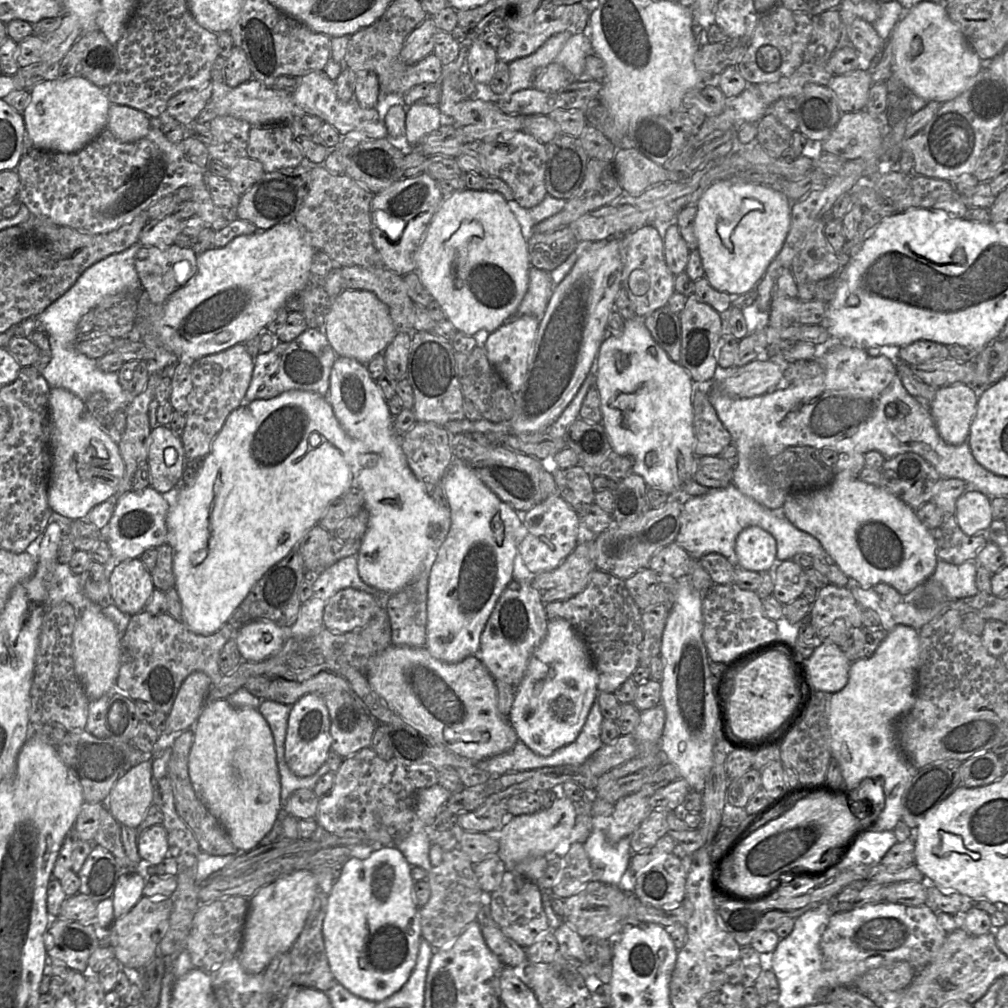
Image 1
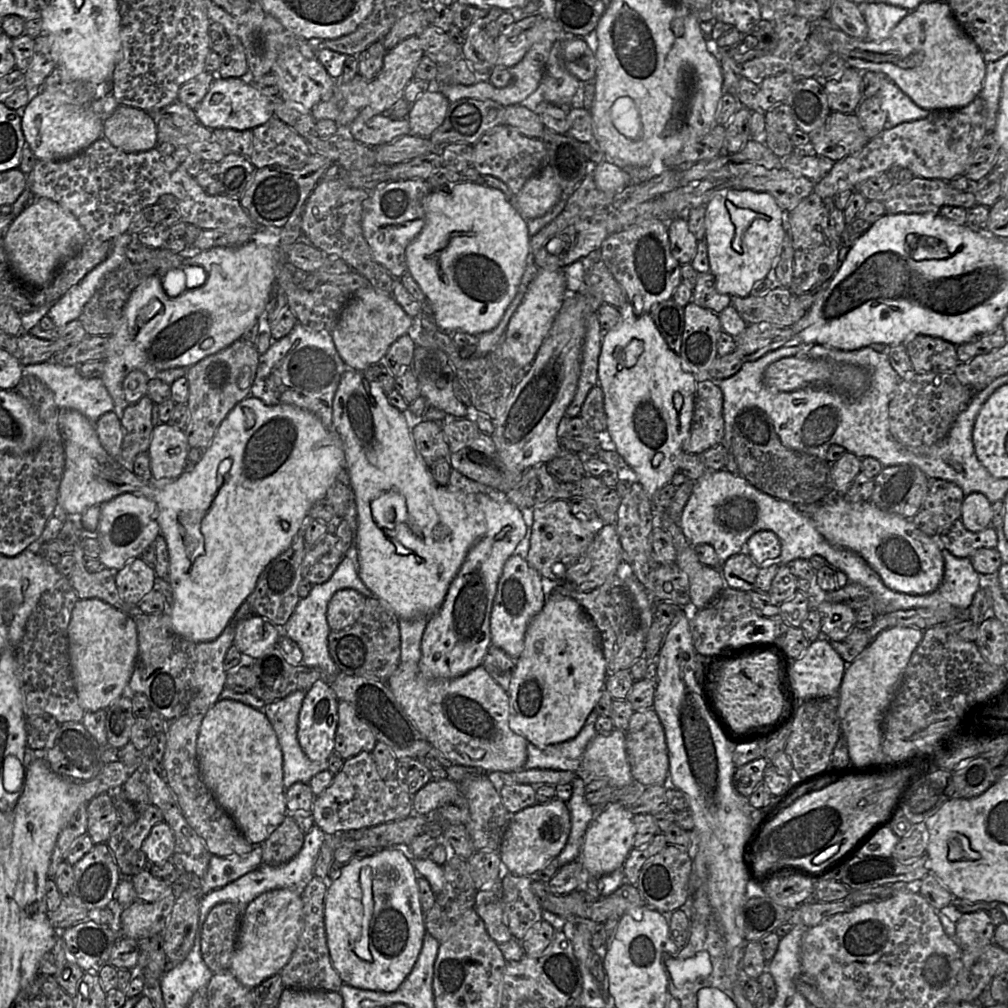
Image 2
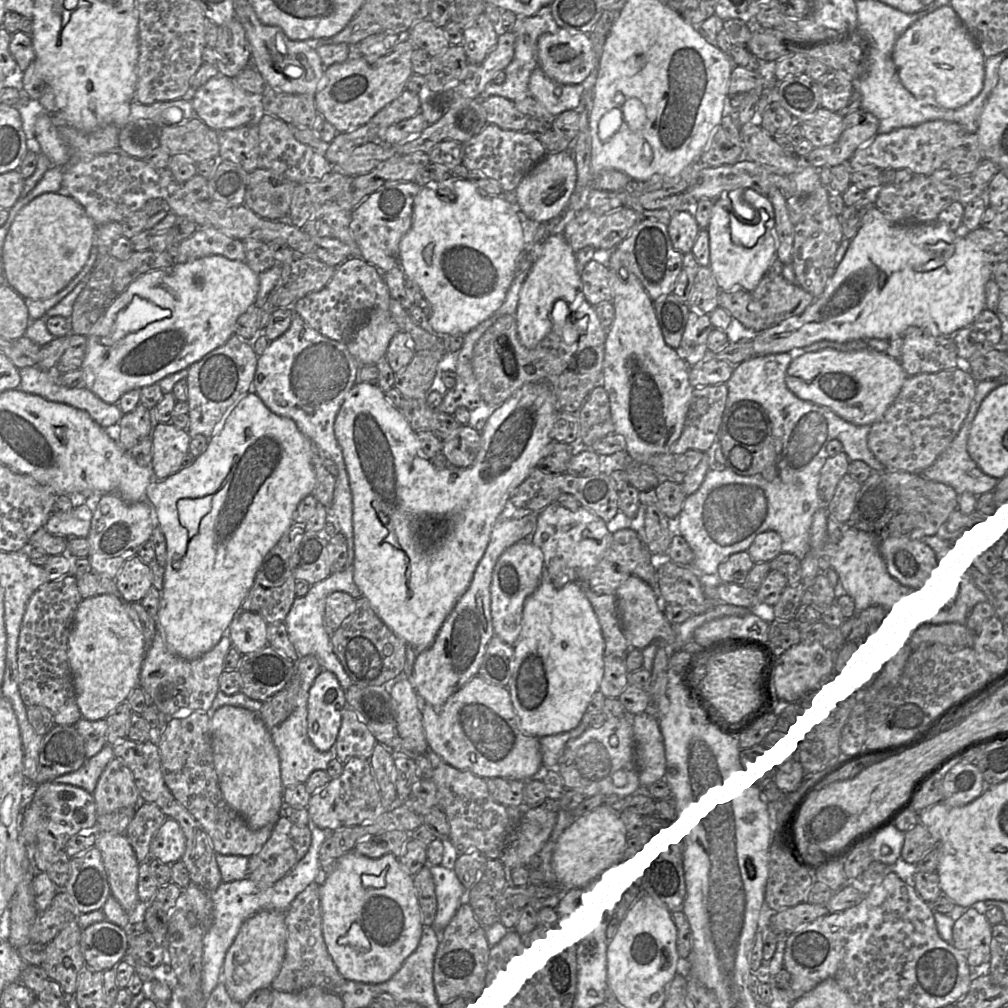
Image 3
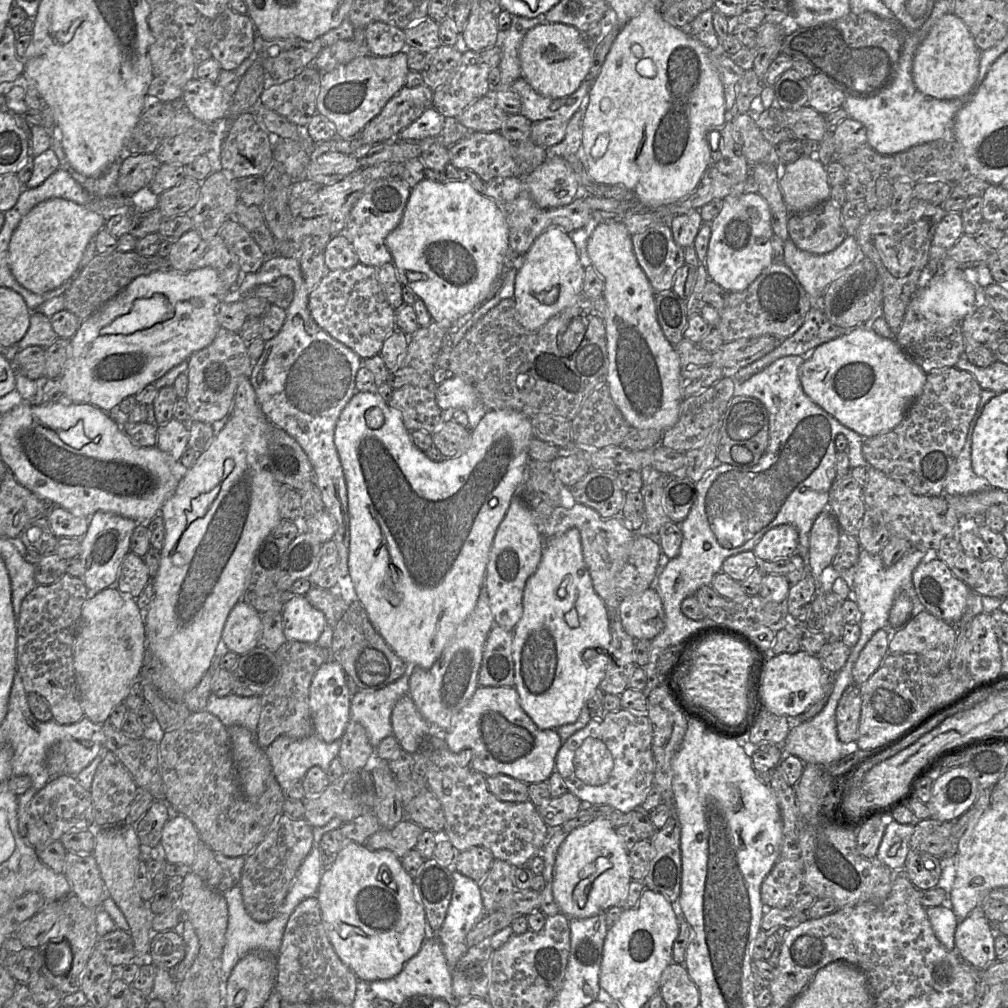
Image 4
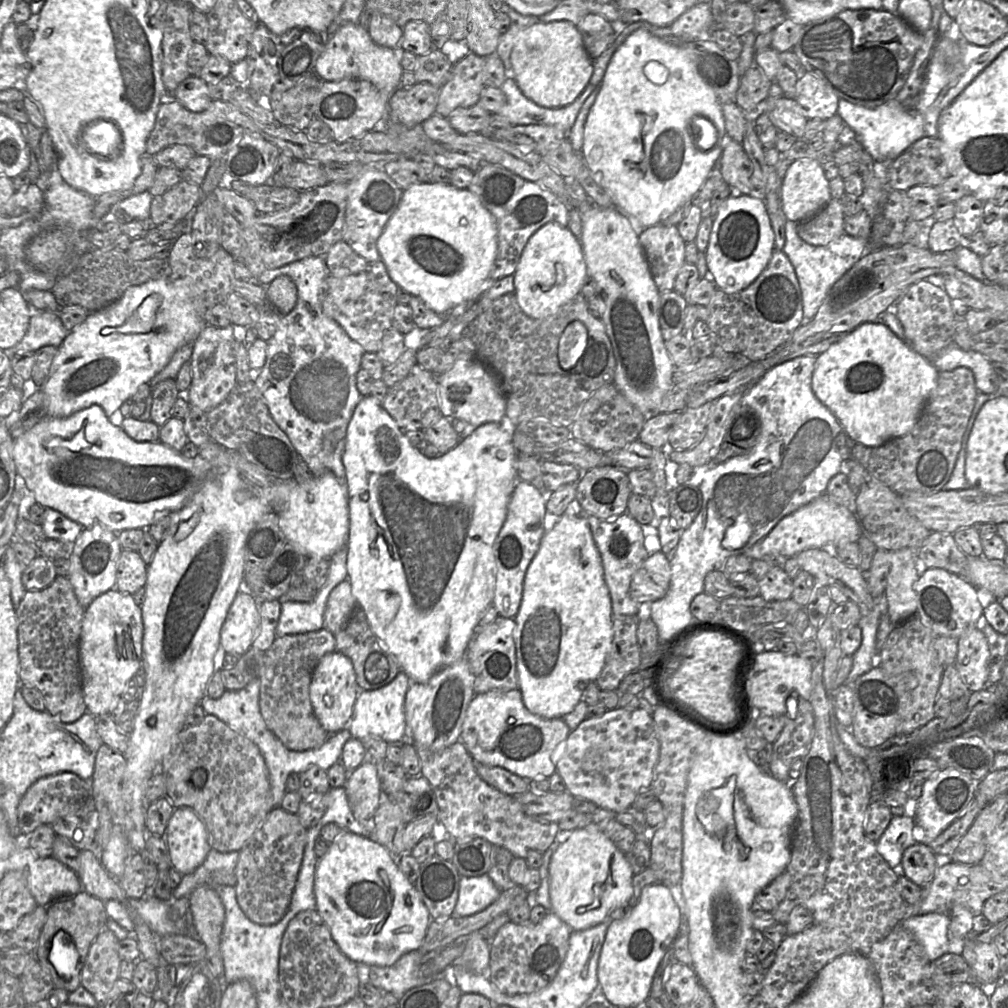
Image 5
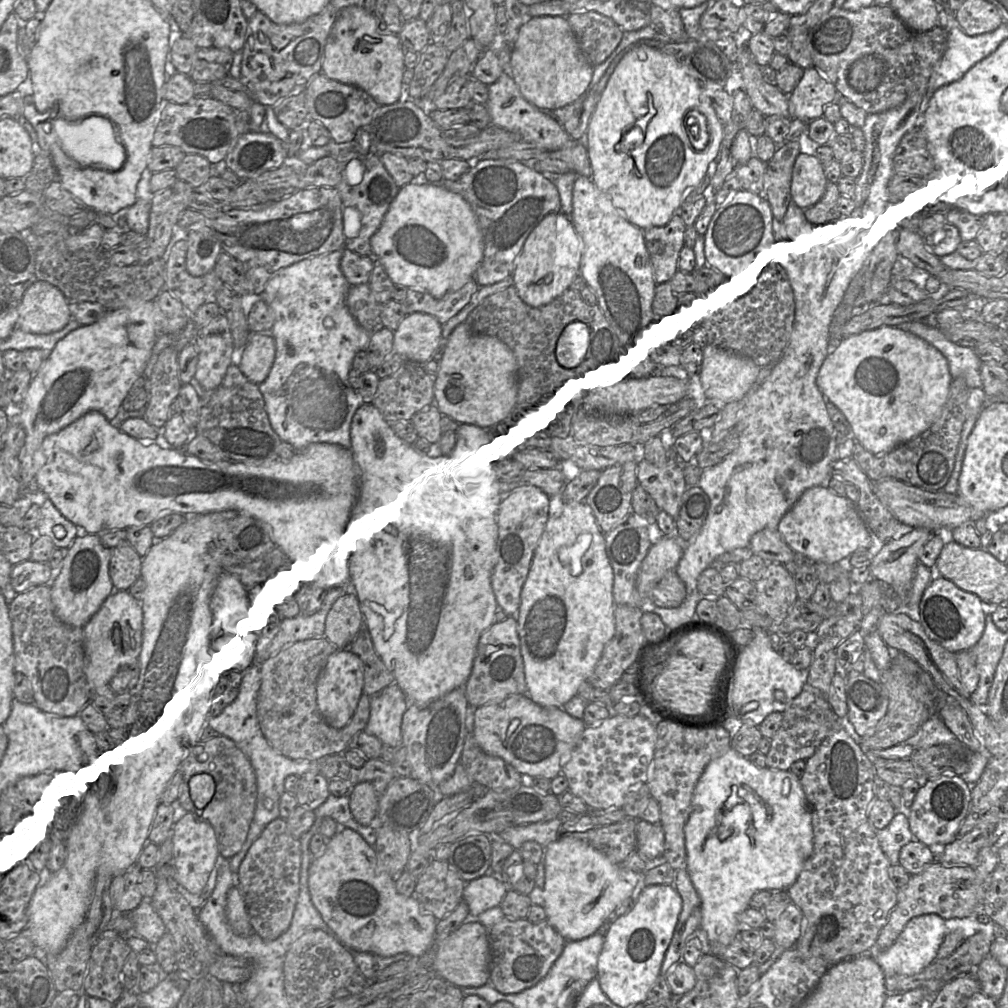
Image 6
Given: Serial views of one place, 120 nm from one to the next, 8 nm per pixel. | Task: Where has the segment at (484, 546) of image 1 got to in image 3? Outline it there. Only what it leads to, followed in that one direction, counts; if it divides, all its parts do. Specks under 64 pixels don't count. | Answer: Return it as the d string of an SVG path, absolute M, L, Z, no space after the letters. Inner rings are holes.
M537 514L512 519L498 517L469 588L443 622L433 644L418 653L414 663L412 685L416 693L432 706L444 705L450 696L478 675L487 645L494 636L491 617L491 582L494 567L507 548L524 541L532 531L532 524L535 532Z

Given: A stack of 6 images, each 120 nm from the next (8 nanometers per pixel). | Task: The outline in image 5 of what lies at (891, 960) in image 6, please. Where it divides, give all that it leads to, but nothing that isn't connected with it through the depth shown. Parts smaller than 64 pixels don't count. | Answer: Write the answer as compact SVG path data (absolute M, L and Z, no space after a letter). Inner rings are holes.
M935 912L910 915L900 924L922 946L929 961L954 952L948 935L949 925L949 915Z

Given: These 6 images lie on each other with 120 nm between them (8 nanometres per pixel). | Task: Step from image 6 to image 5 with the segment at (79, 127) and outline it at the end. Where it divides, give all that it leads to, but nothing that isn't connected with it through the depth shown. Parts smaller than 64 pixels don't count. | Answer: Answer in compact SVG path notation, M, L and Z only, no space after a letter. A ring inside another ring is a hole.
M98 120L88 125L82 134L84 144L95 154L105 158L119 156L123 138L116 126L104 120Z

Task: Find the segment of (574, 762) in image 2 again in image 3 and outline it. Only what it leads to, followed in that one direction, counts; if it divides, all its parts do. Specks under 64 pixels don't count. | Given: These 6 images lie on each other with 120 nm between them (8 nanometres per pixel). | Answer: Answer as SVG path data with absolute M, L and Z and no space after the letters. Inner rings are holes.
M586 711L580 724L576 728L568 732L543 736L539 738L543 766L546 768L556 768L556 764L563 753L566 743L569 740L580 736L586 729L591 726L590 716L591 713Z

